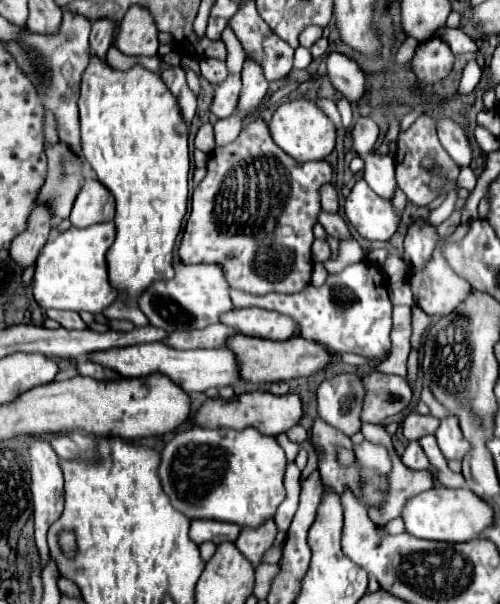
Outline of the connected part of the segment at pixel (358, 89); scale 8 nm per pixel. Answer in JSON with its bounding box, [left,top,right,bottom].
[328,53,366,103]

